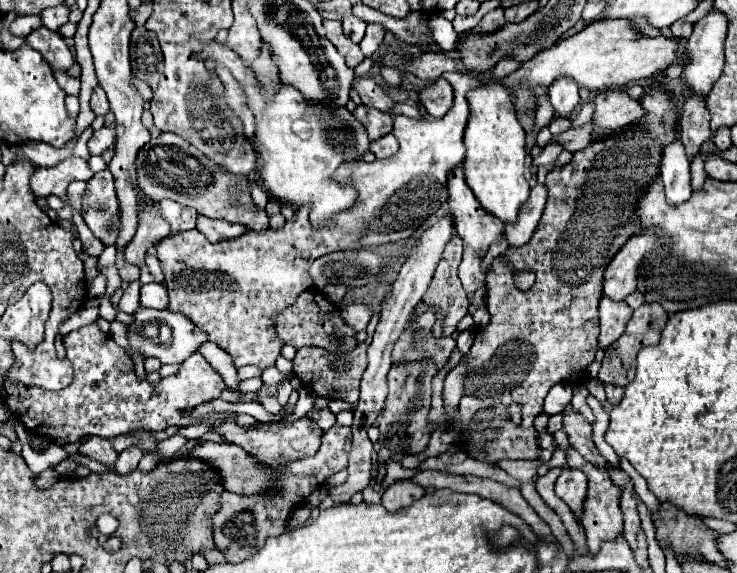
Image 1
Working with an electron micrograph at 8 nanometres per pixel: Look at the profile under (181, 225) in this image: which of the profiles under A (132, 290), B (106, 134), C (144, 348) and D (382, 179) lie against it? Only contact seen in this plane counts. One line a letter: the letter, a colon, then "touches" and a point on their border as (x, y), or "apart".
A: apart
B: apart
C: apart
D: touches (183, 231)

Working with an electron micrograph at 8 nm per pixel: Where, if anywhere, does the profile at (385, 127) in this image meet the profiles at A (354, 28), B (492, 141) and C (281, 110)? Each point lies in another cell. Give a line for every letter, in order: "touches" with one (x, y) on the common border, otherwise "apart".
A: apart
B: apart
C: touches (366, 134)

